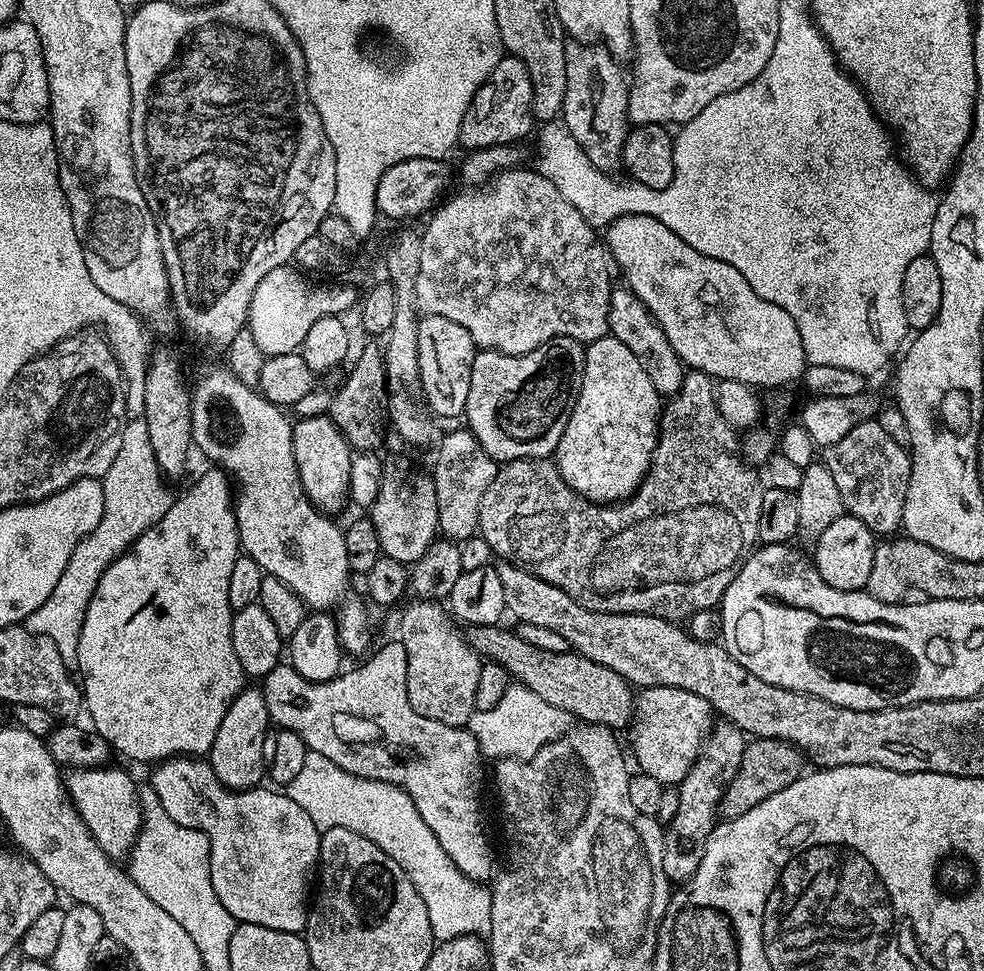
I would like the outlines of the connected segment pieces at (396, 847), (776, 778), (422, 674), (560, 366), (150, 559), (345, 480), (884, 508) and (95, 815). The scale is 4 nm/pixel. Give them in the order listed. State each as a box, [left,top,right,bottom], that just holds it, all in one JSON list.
[[286,752,492,942],[719,738,806,820],[398,598,482,728],[463,336,584,462],[76,466,246,764],[292,414,354,514],[822,419,912,538],[66,768,140,858]]

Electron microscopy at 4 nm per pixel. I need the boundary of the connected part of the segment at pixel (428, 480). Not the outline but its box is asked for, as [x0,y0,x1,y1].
[370,456,440,566]

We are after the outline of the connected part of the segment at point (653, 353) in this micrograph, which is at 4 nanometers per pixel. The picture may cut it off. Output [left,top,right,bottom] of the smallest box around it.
[608,286,686,398]

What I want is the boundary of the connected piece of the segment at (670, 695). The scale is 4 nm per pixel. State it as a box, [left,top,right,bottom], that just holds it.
[630,686,714,786]

